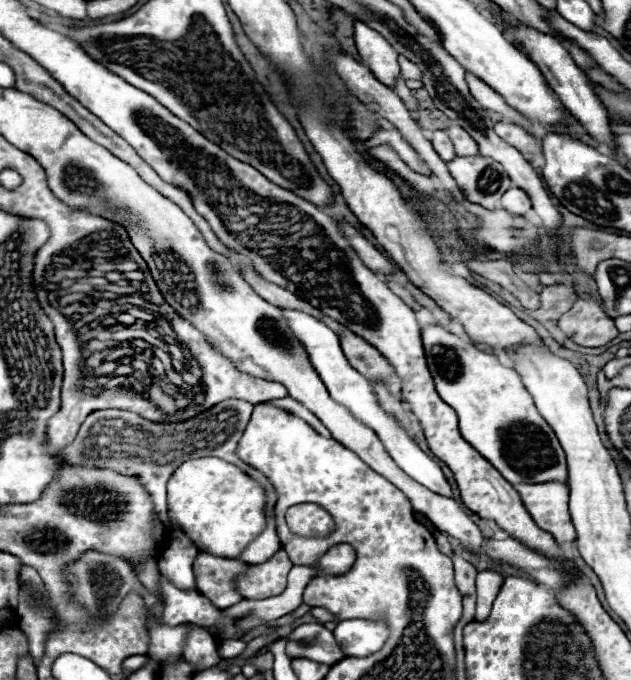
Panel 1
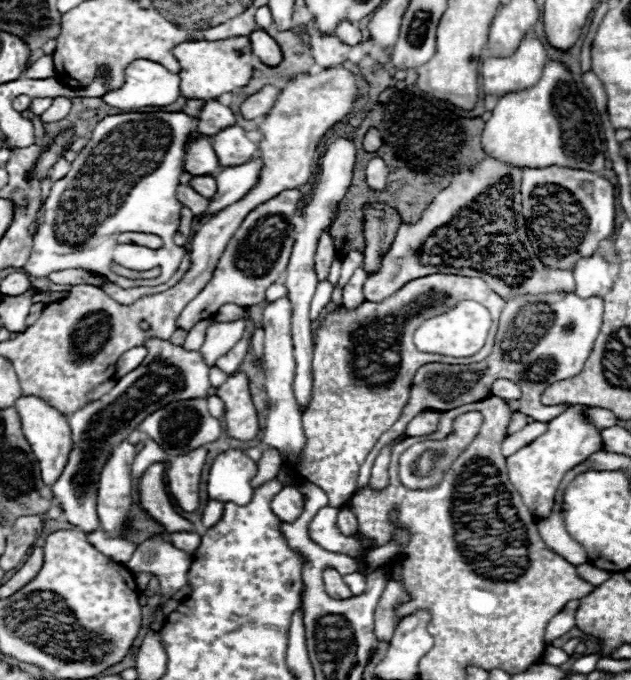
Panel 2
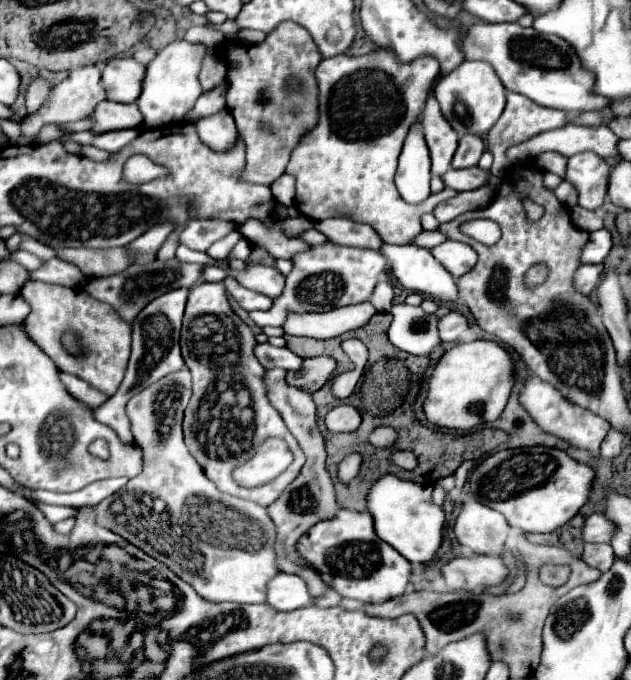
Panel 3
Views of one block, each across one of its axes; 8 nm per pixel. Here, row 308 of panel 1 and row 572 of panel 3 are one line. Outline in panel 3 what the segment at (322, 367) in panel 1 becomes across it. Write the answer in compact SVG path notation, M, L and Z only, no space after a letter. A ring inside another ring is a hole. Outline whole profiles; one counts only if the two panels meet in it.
M278 574L268 586L268 604L276 610L298 610L312 602L308 584L298 574Z

